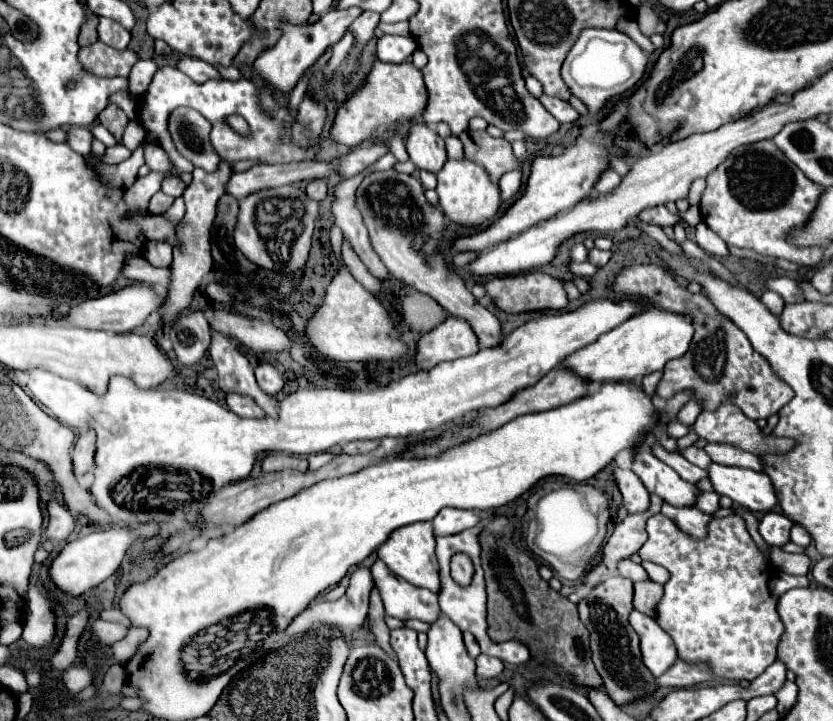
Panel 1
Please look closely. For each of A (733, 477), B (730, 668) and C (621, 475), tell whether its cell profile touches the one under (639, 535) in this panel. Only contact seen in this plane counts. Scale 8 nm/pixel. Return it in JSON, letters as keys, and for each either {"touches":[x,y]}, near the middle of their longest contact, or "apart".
{"A":"apart","B":{"touches":[646,530]},"C":{"touches":[645,509]}}

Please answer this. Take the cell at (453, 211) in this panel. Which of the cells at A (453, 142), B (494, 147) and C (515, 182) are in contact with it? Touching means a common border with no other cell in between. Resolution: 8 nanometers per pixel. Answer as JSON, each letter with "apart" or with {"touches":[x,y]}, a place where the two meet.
{"A":{"touches":[456,159]},"B":{"touches":[483,170]},"C":{"touches":[499,193]}}

